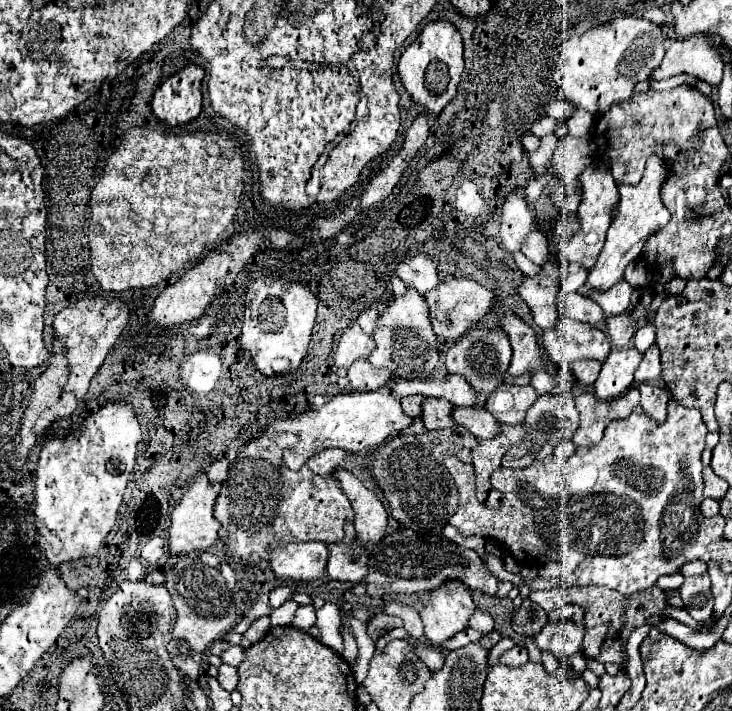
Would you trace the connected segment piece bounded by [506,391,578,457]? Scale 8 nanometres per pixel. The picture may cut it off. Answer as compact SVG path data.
M564 391L560 395L542 395L528 409L524 427L528 435L506 453L506 457L522 457L530 451L540 451L546 441L552 445L558 439L572 439L578 427L578 409L574 405L574 393Z

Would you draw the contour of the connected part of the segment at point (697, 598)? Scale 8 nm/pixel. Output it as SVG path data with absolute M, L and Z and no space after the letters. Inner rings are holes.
M708 573L686 577L680 587L680 597L684 601L684 609L696 619L706 621L714 607L714 595L712 595L712 581Z

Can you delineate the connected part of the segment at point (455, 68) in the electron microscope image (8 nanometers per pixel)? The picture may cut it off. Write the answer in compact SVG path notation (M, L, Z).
M432 21L424 25L420 35L408 45L398 63L398 75L410 97L424 107L424 111L438 115L446 103L456 97L456 87L464 71L462 59L462 37L450 21Z

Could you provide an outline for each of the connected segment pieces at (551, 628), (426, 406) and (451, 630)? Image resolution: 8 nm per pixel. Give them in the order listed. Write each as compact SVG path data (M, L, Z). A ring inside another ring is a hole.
M572 619L562 621L548 621L540 633L536 633L538 647L550 649L558 657L566 657L570 653L580 651L580 643L584 637L584 625L574 623Z
M426 399L422 403L422 421L426 429L444 429L444 427L454 427L456 423L452 423L452 417L448 415L448 411L454 405L448 403L446 399Z
M448 579L438 589L430 591L428 603L422 607L420 617L424 621L424 635L442 643L468 627L468 617L474 611L472 591L458 579Z

